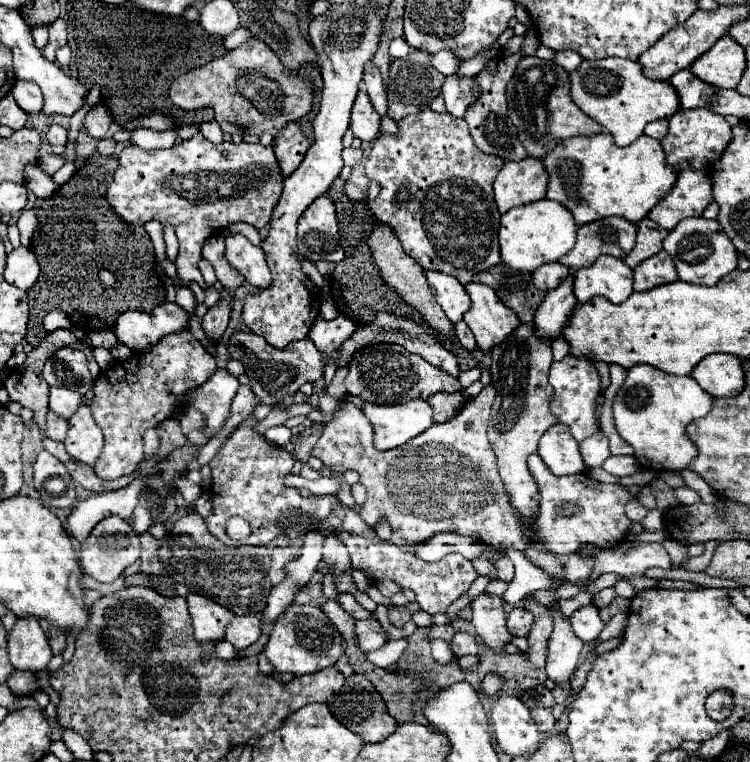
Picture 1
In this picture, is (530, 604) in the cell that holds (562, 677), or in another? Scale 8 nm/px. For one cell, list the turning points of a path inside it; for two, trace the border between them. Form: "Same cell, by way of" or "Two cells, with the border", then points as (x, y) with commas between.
Two cells, with the border (545, 668), (548, 655), (549, 639), (551, 638), (554, 629), (554, 617), (552, 611), (550, 610), (550, 606)

